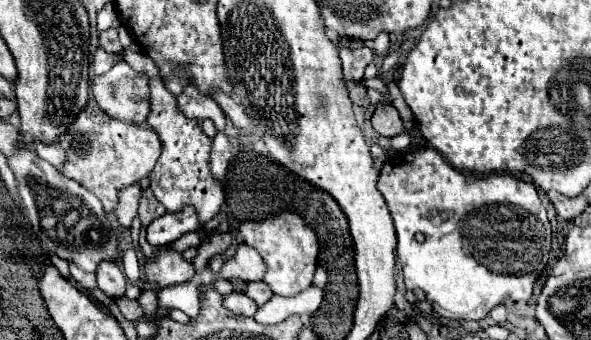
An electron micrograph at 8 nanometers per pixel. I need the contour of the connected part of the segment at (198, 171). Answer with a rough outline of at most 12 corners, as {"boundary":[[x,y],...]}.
{"boundary":[[138,44],[124,60],[152,80],[148,126],[162,142],[150,190],[204,224],[224,202],[208,168],[212,140],[176,98]]}

